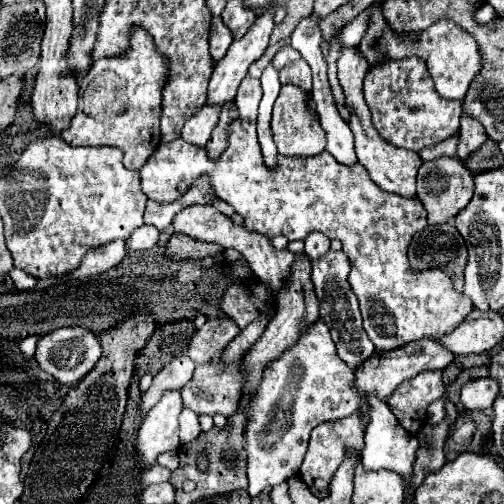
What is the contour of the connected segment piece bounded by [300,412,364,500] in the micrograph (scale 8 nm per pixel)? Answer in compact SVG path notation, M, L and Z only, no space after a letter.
M354 412L352 416L348 416L344 420L318 424L312 430L312 436L308 442L308 452L300 466L302 482L310 488L310 492L316 498L324 500L330 494L330 482L332 482L332 476L334 476L336 468L340 466L340 462L350 454L356 454L356 452L360 454L362 446L364 446L364 418L360 416L360 412Z

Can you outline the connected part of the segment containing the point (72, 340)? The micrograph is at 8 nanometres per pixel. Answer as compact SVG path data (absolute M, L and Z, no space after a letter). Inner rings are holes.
M70 326L70 328L60 328L60 330L54 330L46 336L42 336L42 340L38 342L38 348L36 348L36 360L40 364L40 368L48 374L52 374L58 382L62 384L68 384L68 386L74 386L78 384L78 380L92 370L92 366L98 362L102 350L100 350L100 342L98 338L86 330L86 328L80 328L80 326Z

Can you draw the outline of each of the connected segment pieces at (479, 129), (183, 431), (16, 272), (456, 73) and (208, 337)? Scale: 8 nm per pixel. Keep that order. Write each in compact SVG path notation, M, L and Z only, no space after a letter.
M462 114L462 118L460 118L460 136L458 136L458 158L466 160L486 140L488 140L488 136L484 132L484 126L476 118L472 118L468 114Z
M184 408L180 414L180 442L188 444L200 434L200 422L198 414L192 412L190 408Z
M12 268L12 270L10 270L10 278L12 278L12 282L14 282L14 286L16 286L18 290L32 290L32 288L36 286L36 282L38 282L36 278L20 272L20 268Z
M380 4L372 6L372 22L358 48L360 48L362 56L370 62L370 66L378 64L382 60L420 56L428 64L428 70L432 74L438 94L444 98L456 98L456 100L462 100L466 96L466 90L468 90L472 78L482 68L482 56L480 56L480 48L478 48L476 40L468 32L464 32L458 24L452 24L450 20L440 20L440 22L432 24L430 28L426 28L424 32L396 34L384 20Z
M228 318L208 320L200 330L194 332L190 340L188 356L196 364L206 364L208 360L216 358L238 334L240 334L240 328Z

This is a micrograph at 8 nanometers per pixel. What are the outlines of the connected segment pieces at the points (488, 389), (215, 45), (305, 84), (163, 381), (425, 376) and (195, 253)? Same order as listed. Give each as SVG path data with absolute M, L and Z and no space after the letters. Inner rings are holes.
M482 378L468 382L462 388L460 400L468 410L486 410L492 406L494 398L498 396L498 384L494 378Z
M214 18L212 20L212 30L209 34L209 50L215 63L225 56L232 42L233 36L226 30L224 22L220 18Z
M296 60L280 70L280 84L294 84L300 86L302 90L312 88L312 72L306 60Z
M186 354L176 356L176 360L172 360L172 364L164 366L154 376L154 382L152 382L150 390L146 390L142 394L142 412L148 412L162 398L166 388L168 390L184 388L184 384L192 378L192 372L194 372L194 362Z
M424 371L412 380L402 382L396 392L386 400L388 408L396 416L402 428L408 432L418 432L426 422L426 408L444 396L446 389L443 383L443 371Z
M174 234L172 240L168 242L168 256L172 256L174 260L182 260L182 258L206 258L206 256L214 256L214 254L218 254L220 250L224 250L224 248L220 248L220 244L202 242L202 240L184 236L184 234Z

